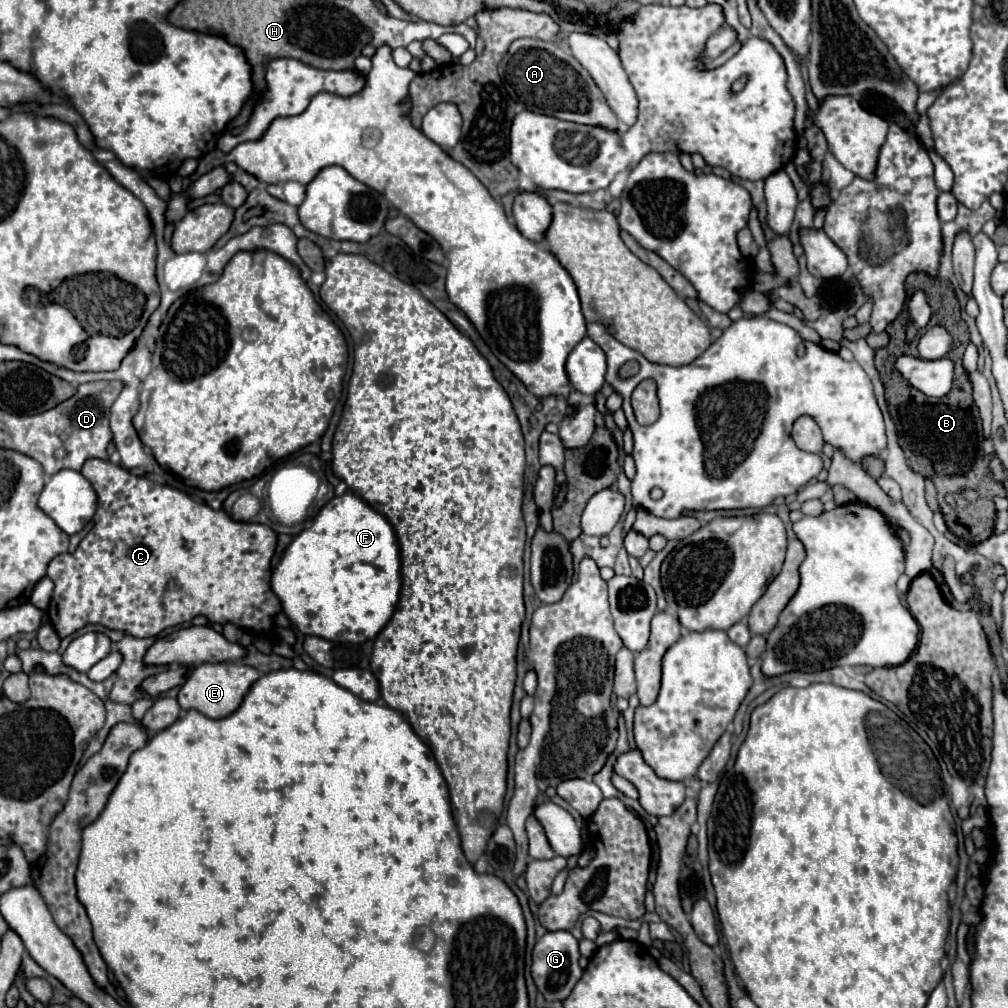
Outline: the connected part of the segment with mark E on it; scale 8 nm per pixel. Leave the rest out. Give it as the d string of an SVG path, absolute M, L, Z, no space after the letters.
M222 662L222 664L200 664L196 666L184 686L178 692L178 702L184 710L198 710L208 718L220 720L236 712L250 690L250 686L260 678L258 670L246 664L234 664L234 662Z

